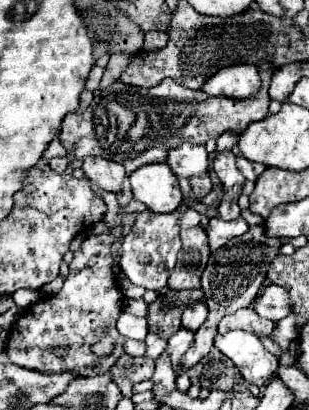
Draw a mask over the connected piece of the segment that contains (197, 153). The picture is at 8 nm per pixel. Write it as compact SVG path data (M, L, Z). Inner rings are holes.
M185 143L169 151L167 165L177 177L205 177L207 175L207 149L205 145Z

